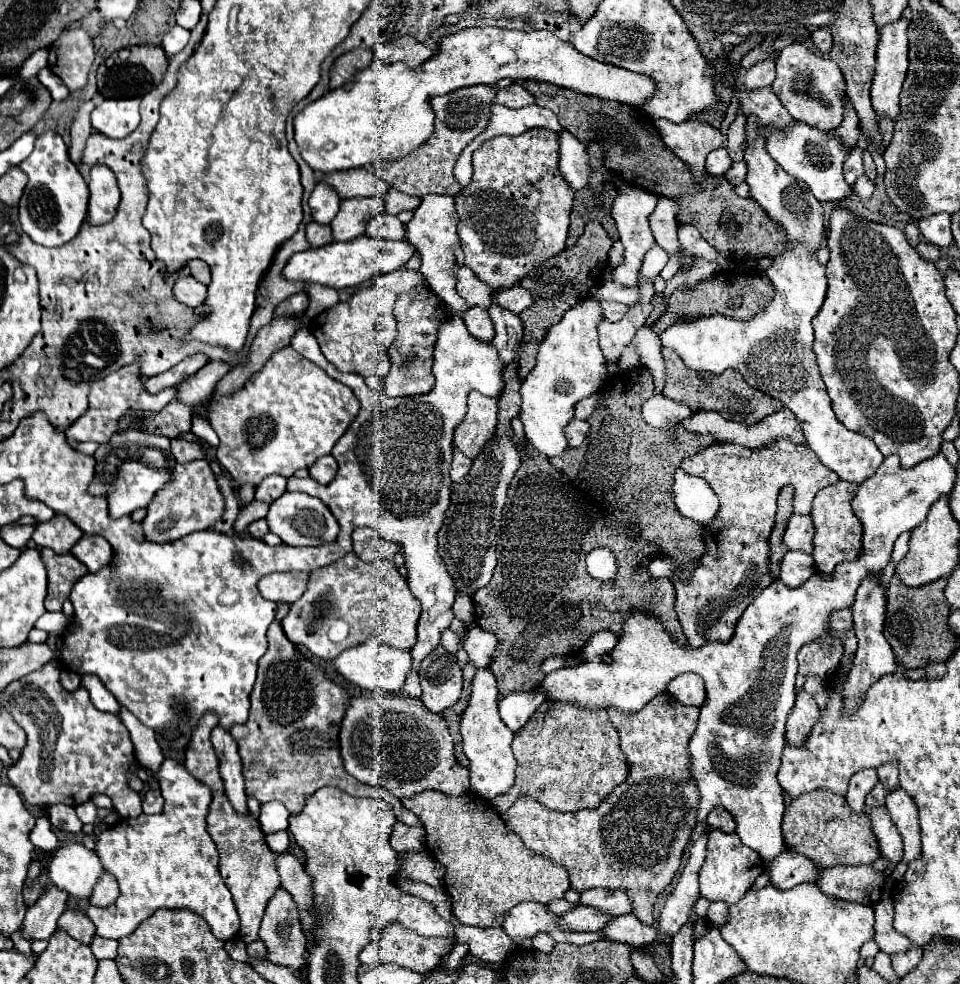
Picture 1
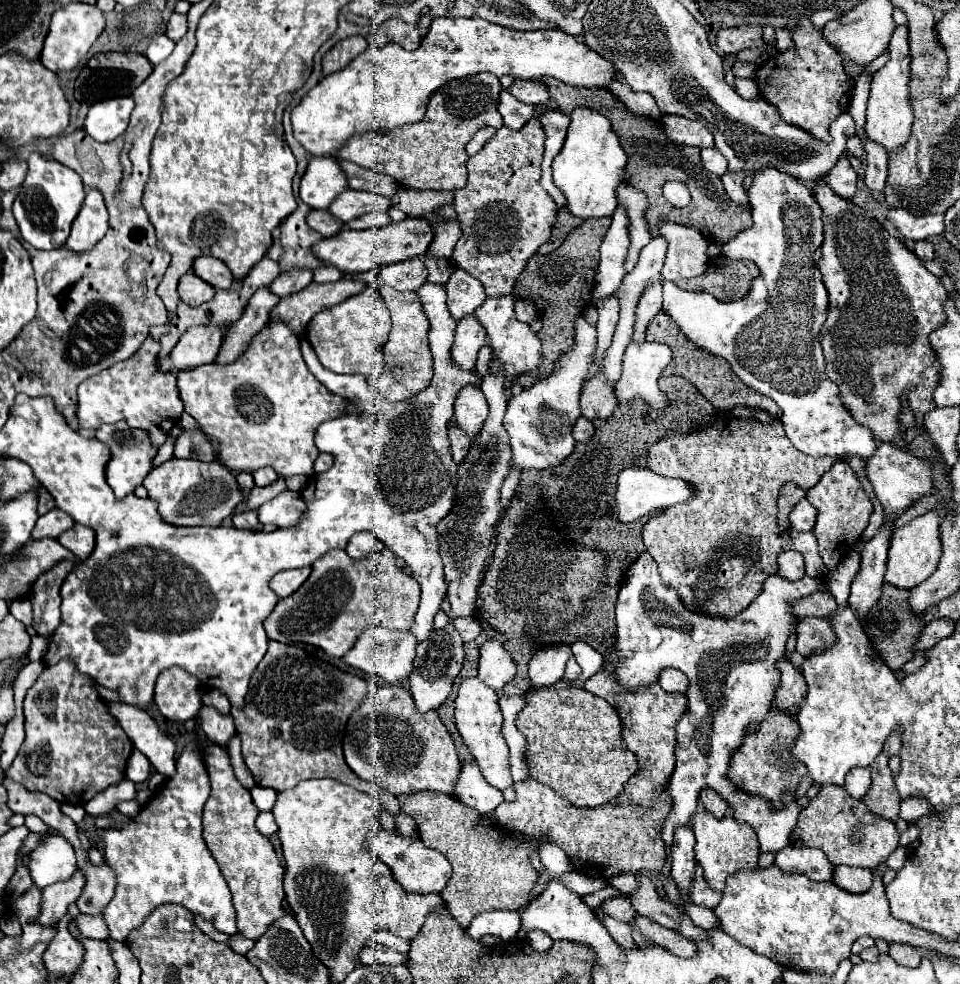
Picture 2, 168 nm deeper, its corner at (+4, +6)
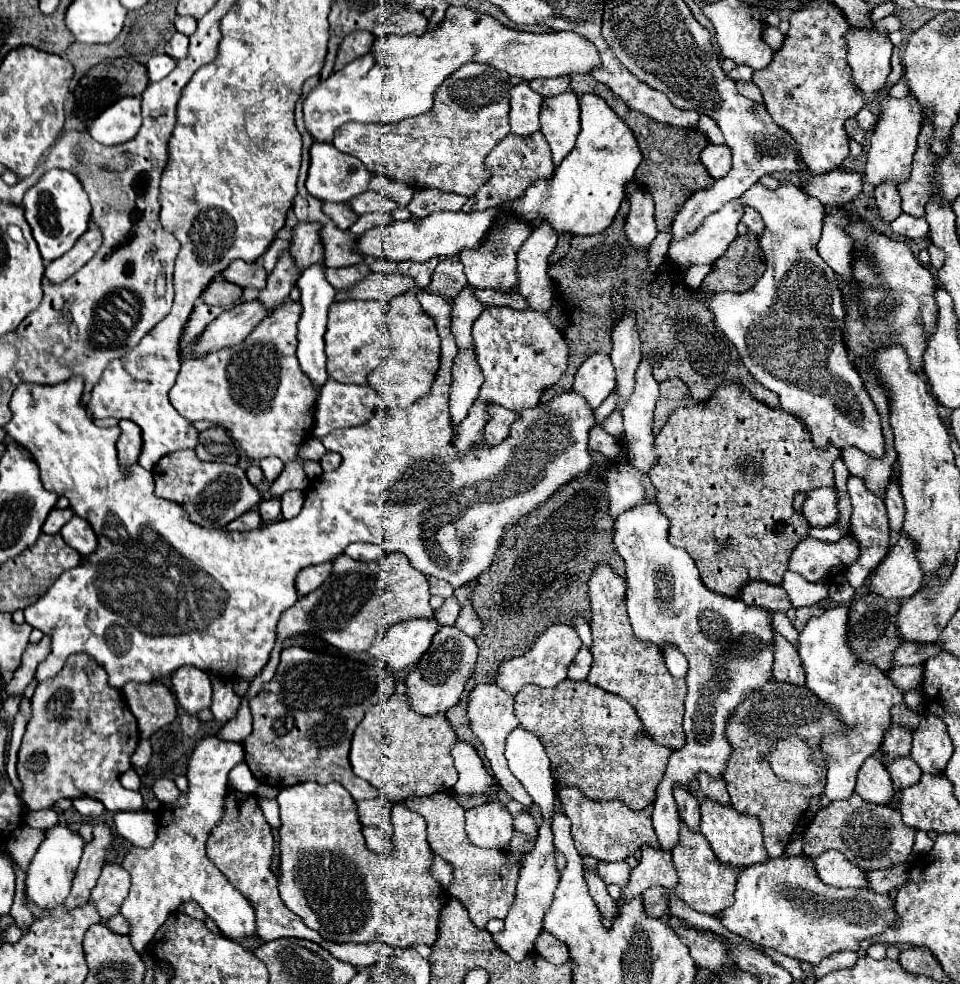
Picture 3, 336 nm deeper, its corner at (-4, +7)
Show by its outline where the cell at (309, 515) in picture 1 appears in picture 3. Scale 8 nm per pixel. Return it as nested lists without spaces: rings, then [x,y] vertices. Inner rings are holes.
[[[267,498],[259,504],[259,514],[263,522],[275,522],[281,516],[281,500],[279,498]]]

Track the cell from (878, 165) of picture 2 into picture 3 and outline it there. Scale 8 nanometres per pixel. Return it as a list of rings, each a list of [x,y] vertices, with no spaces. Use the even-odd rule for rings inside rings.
[[[883,182],[881,186],[875,186],[875,200],[879,206],[879,216],[883,220],[891,222],[895,216],[901,214],[901,198],[893,182]]]

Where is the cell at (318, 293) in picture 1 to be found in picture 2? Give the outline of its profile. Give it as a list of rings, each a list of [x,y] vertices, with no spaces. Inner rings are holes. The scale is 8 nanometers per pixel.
[[[331,265],[319,267],[313,271],[313,281],[317,283],[331,283],[331,281],[339,281],[343,277],[343,273],[339,273],[339,269],[333,269]]]

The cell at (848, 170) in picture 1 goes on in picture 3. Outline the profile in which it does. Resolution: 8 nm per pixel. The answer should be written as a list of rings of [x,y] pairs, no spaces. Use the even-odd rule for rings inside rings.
[[[837,168],[823,176],[809,178],[803,188],[809,196],[821,200],[825,206],[845,206],[861,194],[863,178],[855,170]]]

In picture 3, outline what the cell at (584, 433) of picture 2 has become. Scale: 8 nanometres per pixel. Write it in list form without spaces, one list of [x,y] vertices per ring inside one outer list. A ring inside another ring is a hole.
[[[593,426],[591,428],[591,432],[589,432],[589,448],[605,454],[607,458],[615,458],[623,450],[621,444],[617,442],[617,438],[613,438],[611,434],[607,434],[601,426]]]

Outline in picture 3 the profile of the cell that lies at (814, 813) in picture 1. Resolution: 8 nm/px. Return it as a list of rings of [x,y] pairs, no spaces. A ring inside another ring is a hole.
[[[857,794],[847,800],[835,800],[823,806],[811,824],[803,830],[803,854],[823,854],[825,850],[839,850],[849,862],[861,870],[881,870],[895,864],[905,864],[913,858],[915,828],[903,824],[899,810],[887,804],[871,804]]]

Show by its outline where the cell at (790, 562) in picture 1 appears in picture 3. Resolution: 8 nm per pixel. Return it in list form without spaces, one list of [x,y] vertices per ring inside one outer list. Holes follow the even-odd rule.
[[[845,536],[839,542],[825,544],[815,538],[803,540],[789,558],[789,570],[801,574],[807,582],[817,582],[827,576],[831,566],[851,566],[859,556],[859,544],[855,538]]]

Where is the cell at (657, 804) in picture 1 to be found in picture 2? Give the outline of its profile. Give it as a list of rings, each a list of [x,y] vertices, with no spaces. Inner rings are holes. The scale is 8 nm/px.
[[[613,643],[609,653],[603,655],[603,669],[591,675],[583,683],[583,689],[599,695],[617,709],[623,723],[623,741],[637,755],[639,773],[627,781],[615,801],[597,809],[575,807],[535,779],[515,783],[517,801],[501,803],[495,809],[495,817],[505,829],[531,835],[539,843],[547,837],[569,855],[577,873],[603,881],[621,873],[639,873],[639,869],[661,871],[667,861],[667,849],[661,841],[661,823],[671,809],[671,799],[663,789],[675,767],[675,725],[687,711],[687,697],[683,693],[667,693],[659,683],[647,689],[623,689],[613,677],[615,659]]]

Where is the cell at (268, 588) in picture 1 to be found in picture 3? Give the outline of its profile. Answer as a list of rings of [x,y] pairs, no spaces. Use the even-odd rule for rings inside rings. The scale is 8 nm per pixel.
[[[325,562],[319,566],[307,566],[307,568],[299,570],[299,574],[295,578],[297,594],[305,596],[305,594],[313,592],[315,588],[319,588],[325,582],[325,578],[329,576],[329,572],[331,572],[331,562]]]

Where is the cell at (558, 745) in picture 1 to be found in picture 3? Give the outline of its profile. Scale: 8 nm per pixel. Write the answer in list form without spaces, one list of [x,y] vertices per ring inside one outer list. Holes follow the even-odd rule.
[[[563,680],[555,688],[541,688],[531,684],[515,696],[515,716],[519,720],[519,726],[533,732],[545,746],[557,790],[565,786],[575,786],[589,800],[619,800],[631,810],[641,810],[655,800],[655,788],[667,768],[671,750],[655,744],[649,736],[643,734],[643,724],[639,716],[623,698],[591,686],[589,682]]]

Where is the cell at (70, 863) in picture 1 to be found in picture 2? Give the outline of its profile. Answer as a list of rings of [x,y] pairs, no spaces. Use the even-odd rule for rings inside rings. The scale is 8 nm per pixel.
[[[47,835],[29,855],[29,875],[35,887],[43,889],[69,879],[77,871],[77,859],[71,843],[61,835]]]

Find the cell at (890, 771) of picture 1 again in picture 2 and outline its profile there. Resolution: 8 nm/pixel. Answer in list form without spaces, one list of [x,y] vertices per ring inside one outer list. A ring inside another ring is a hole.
[[[893,731],[889,737],[887,737],[887,741],[885,741],[885,753],[889,755],[889,757],[893,757],[893,755],[897,755],[899,753],[899,749],[901,749],[901,733],[899,731]]]

